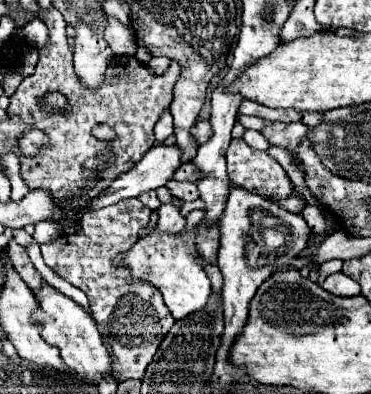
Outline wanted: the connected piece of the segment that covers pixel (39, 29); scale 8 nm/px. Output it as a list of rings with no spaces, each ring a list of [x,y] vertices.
[[[36,17],[32,23],[28,23],[28,25],[24,27],[24,31],[26,31],[28,43],[32,43],[34,47],[42,49],[42,47],[46,45],[46,41],[48,41],[48,29],[46,29],[46,25],[44,25],[38,17]]]

